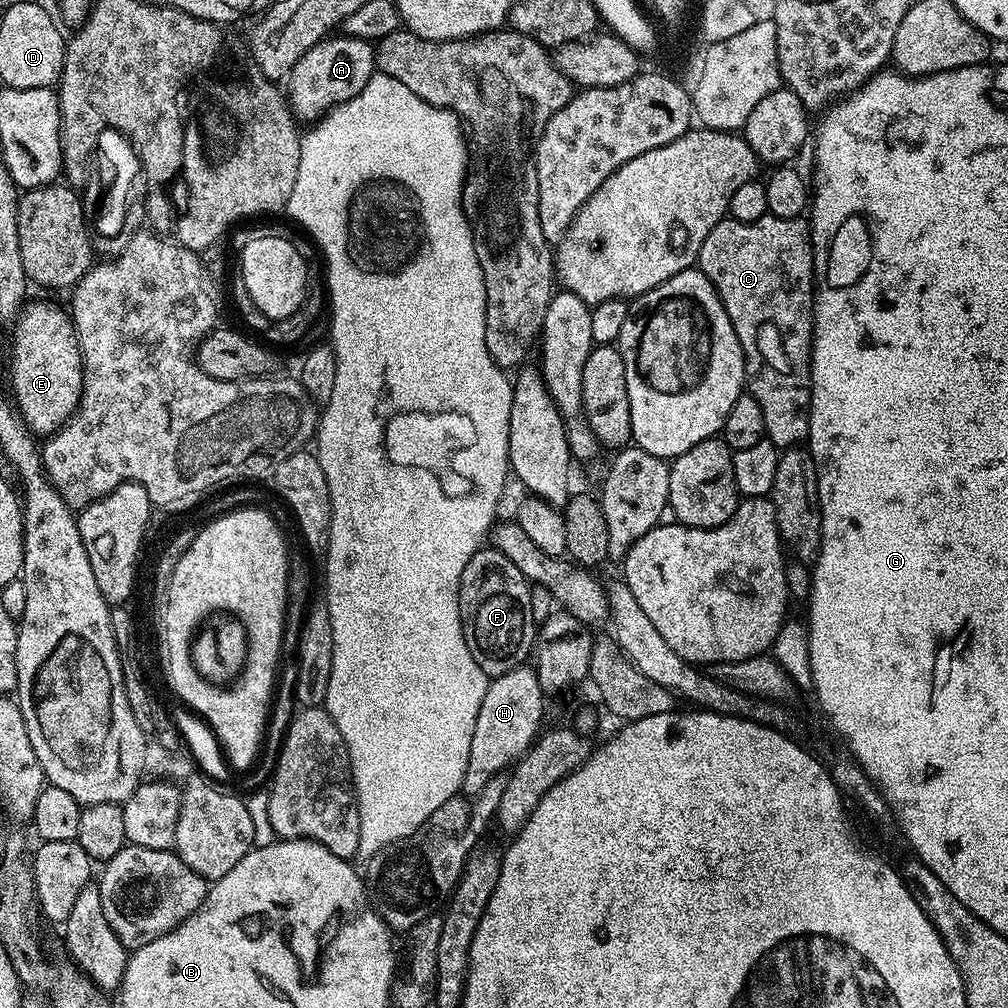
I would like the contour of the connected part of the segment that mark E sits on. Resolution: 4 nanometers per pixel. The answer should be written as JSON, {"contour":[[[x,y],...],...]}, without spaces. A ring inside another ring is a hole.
{"contour":[[[29,303],[16,322],[16,346],[12,356],[12,388],[16,404],[24,415],[25,422],[33,433],[51,434],[68,419],[76,410],[80,401],[81,386],[84,381],[84,367],[80,357],[80,347],[76,337],[76,327],[72,324],[72,317],[54,304]]]}

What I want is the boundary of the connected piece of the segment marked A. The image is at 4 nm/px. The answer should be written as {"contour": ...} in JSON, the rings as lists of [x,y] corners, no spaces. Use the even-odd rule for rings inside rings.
{"contour":[[[347,34],[336,35],[310,46],[310,50],[298,58],[291,74],[286,77],[286,99],[293,113],[301,119],[318,118],[336,105],[345,104],[364,89],[366,82],[370,82],[377,71],[376,50],[369,41]]]}

